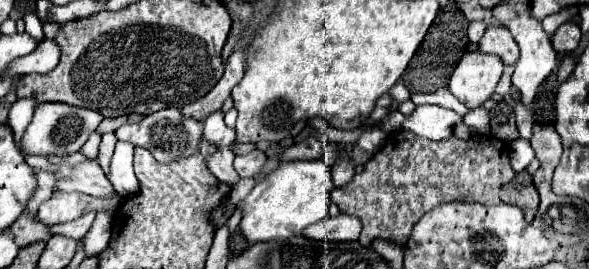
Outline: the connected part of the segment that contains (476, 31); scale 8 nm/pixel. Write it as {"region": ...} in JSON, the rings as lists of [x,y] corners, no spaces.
{"region":[[[470,22],[470,26],[468,26],[468,38],[470,38],[470,42],[476,44],[484,36],[484,32],[486,32],[486,24],[484,22]]]}

